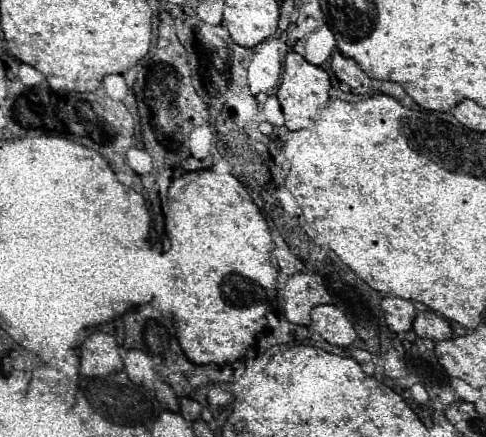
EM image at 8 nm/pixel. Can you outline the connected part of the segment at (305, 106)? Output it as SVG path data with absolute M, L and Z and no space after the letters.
M288 53L286 69L282 73L282 81L280 81L280 87L276 91L280 107L282 107L282 111L286 115L286 127L290 131L298 131L298 129L310 127L314 123L314 119L316 119L318 109L328 101L330 87L332 87L330 75L322 67L308 63L302 55Z

